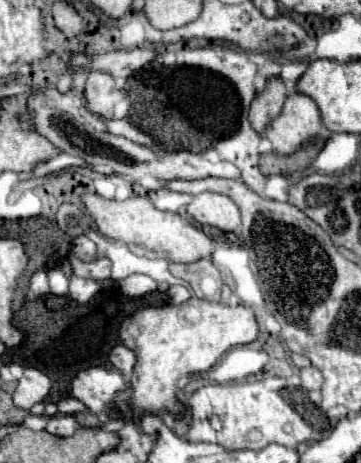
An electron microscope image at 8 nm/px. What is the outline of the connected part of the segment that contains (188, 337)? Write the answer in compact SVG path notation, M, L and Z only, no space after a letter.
M190 298L184 304L168 304L162 308L144 308L140 312L136 312L134 316L126 318L122 322L120 328L120 338L124 344L118 344L112 348L110 352L110 362L124 374L130 374L132 370L132 378L130 384L134 388L134 404L136 408L160 414L160 412L174 412L178 414L182 410L182 404L178 402L178 398L174 398L174 382L186 374L196 374L202 370L210 370L216 360L232 346L240 346L240 344L250 344L258 338L258 320L252 308L246 306L226 306L226 304L218 304L218 302L206 302L200 298Z

